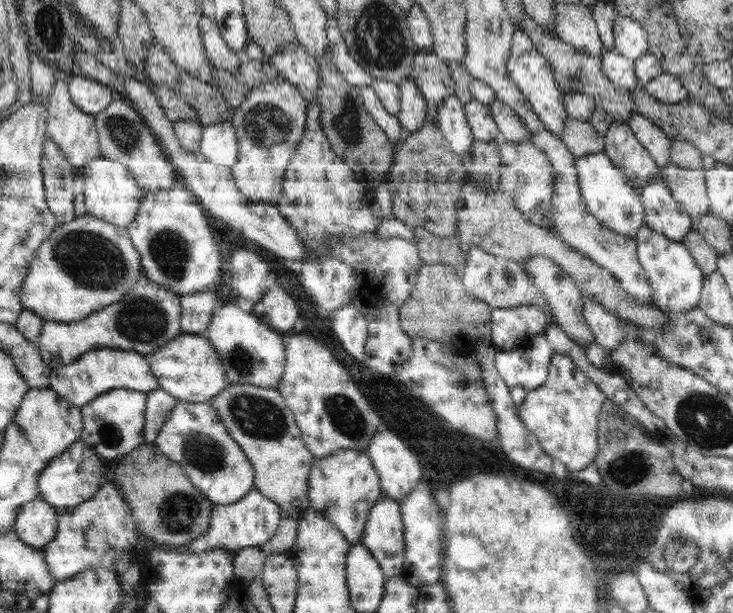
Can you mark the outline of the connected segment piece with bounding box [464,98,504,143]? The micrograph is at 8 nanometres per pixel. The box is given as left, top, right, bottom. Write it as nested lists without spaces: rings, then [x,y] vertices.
[[[472,99],[464,105],[464,112],[475,140],[500,142],[504,136],[494,122],[489,105]]]

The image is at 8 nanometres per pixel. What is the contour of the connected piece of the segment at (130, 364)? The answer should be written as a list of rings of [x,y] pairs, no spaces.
[[[94,349],[81,354],[74,362],[51,369],[48,388],[66,397],[76,406],[84,406],[96,396],[112,389],[136,390],[149,393],[159,388],[149,358],[133,350]]]

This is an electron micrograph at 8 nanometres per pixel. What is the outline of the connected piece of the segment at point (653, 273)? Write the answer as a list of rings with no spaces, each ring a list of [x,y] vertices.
[[[643,225],[635,236],[638,262],[651,286],[651,304],[663,312],[683,313],[700,308],[704,274],[681,241],[673,241]]]

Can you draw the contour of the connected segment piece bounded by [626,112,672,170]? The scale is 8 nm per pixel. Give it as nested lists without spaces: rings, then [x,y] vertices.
[[[636,112],[626,120],[626,124],[631,128],[638,142],[654,159],[658,169],[662,170],[671,164],[670,147],[672,140],[659,126],[656,126],[649,118],[644,118]]]

